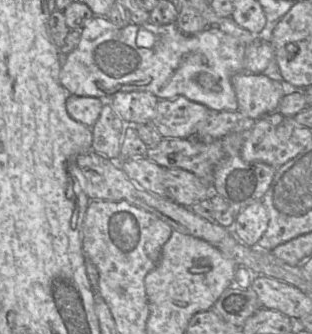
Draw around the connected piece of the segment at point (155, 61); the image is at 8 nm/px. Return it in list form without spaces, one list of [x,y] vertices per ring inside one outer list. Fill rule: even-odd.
[[[94,16],[81,30],[80,41],[76,48],[67,55],[66,61],[60,70],[60,82],[69,94],[76,96],[101,98],[110,97],[117,92],[147,91],[154,94],[159,99],[171,99],[184,96],[189,100],[205,105],[211,111],[235,111],[238,109],[238,102],[231,78],[236,73],[245,72],[243,67],[245,46],[246,45],[240,43],[233,36],[216,28],[205,28],[203,31],[196,34],[187,35],[180,31],[176,23],[155,25],[148,21],[144,24],[131,23],[126,26],[117,26],[105,16]]]

